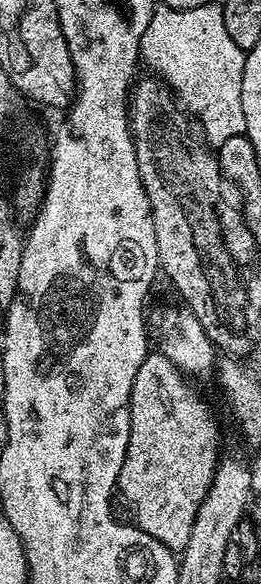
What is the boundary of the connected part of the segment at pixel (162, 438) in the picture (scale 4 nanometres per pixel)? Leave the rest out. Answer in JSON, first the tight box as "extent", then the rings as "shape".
{"extent":[118,353,220,553],"shape":[[[149,353],[142,365],[138,365],[138,377],[134,377],[128,398],[130,437],[118,480],[118,495],[119,498],[120,495],[124,498],[124,503],[132,514],[131,522],[140,530],[150,533],[150,537],[162,541],[162,545],[174,553],[183,552],[184,546],[190,541],[194,517],[200,503],[208,496],[216,472],[216,442],[220,439],[220,431],[216,428],[211,413],[204,408],[203,401],[187,382],[191,383],[184,372],[175,367],[165,355]]]}

